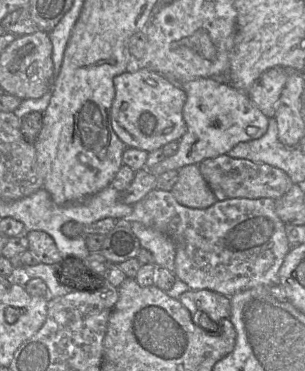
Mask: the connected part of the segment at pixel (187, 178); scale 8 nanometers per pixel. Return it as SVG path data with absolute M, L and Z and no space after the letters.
M199 164L184 166L178 170L178 180L171 193L178 203L195 209L212 206L217 199L201 175Z

